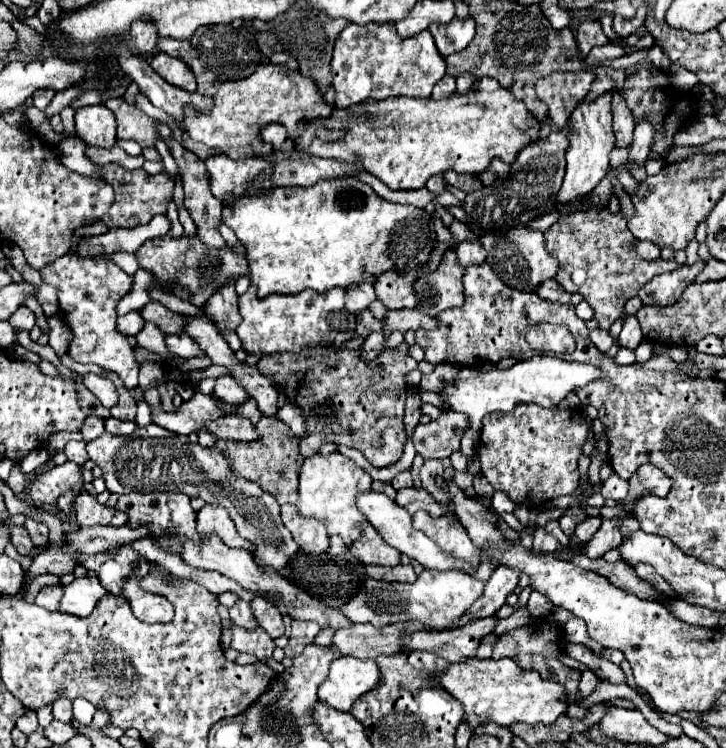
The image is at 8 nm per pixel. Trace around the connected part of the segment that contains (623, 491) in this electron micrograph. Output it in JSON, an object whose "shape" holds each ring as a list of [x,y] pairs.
{"shape":[[[609,477],[609,481],[605,481],[605,499],[623,501],[627,497],[627,489],[629,489],[629,483],[625,479]]]}

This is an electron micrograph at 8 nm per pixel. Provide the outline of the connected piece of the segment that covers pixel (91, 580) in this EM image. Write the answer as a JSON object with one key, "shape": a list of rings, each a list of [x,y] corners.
{"shape":[[[81,577],[65,587],[65,595],[61,599],[59,611],[87,617],[93,613],[99,599],[103,599],[109,591],[99,583],[97,577]]]}

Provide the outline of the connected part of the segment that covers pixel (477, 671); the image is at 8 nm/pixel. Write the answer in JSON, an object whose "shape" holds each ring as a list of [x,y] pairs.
{"shape":[[[473,657],[471,661],[455,663],[441,675],[441,685],[447,687],[447,691],[463,703],[471,729],[489,721],[505,727],[511,723],[551,725],[559,715],[567,711],[569,703],[563,685],[549,679],[541,679],[539,673],[521,669],[511,659],[495,661]]]}

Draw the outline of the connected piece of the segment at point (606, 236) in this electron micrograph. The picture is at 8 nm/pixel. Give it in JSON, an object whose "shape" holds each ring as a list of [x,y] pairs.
{"shape":[[[607,207],[579,209],[559,217],[545,235],[545,249],[559,259],[557,283],[569,293],[581,293],[593,309],[593,319],[601,329],[609,329],[625,309],[625,303],[639,293],[639,289],[655,275],[671,272],[683,265],[674,259],[645,261],[633,247],[637,239],[627,229],[627,221],[621,213],[611,213]]]}

